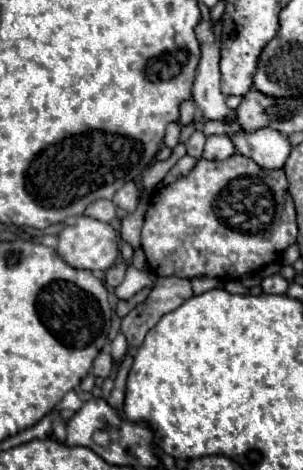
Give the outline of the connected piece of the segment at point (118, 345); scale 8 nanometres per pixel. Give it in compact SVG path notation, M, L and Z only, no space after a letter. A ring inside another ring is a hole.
M118 332L118 336L112 340L110 350L112 350L112 358L114 358L114 362L120 362L122 356L126 354L126 350L128 350L128 344L126 344L126 338L124 338L122 332Z

